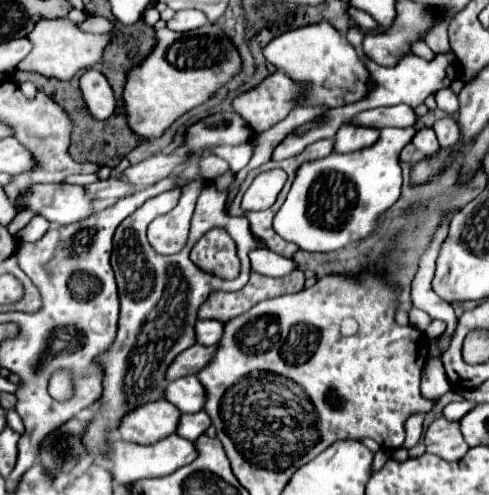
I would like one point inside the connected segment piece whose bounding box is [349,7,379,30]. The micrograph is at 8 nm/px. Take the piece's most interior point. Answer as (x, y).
(364, 21)

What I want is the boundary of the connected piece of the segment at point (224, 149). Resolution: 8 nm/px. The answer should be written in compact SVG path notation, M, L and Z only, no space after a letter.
M253 131L253 139L241 143L241 145L219 145L219 147L213 147L209 153L211 155L217 155L221 159L225 159L229 163L229 169L233 173L241 171L249 159L253 157L253 149L257 145L257 131Z

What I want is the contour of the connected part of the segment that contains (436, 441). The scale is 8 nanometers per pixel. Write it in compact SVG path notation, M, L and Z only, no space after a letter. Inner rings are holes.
M439 417L429 425L425 433L425 445L429 453L439 455L445 461L459 461L469 451L469 445L461 435L459 423L445 417Z

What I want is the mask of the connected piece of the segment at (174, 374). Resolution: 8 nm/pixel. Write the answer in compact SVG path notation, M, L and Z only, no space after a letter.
M193 345L185 349L183 353L177 355L177 361L173 361L173 365L169 367L169 381L175 381L187 375L197 375L201 369L205 369L213 361L215 351L217 351L217 345L211 345L211 347Z

